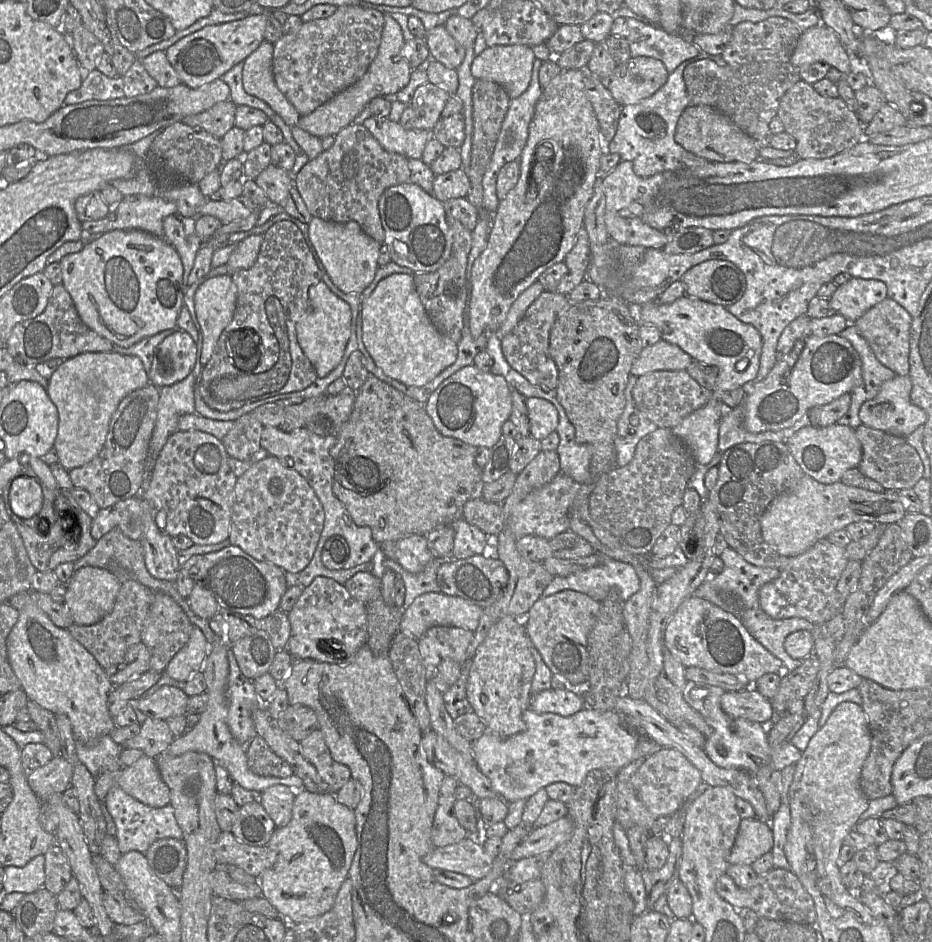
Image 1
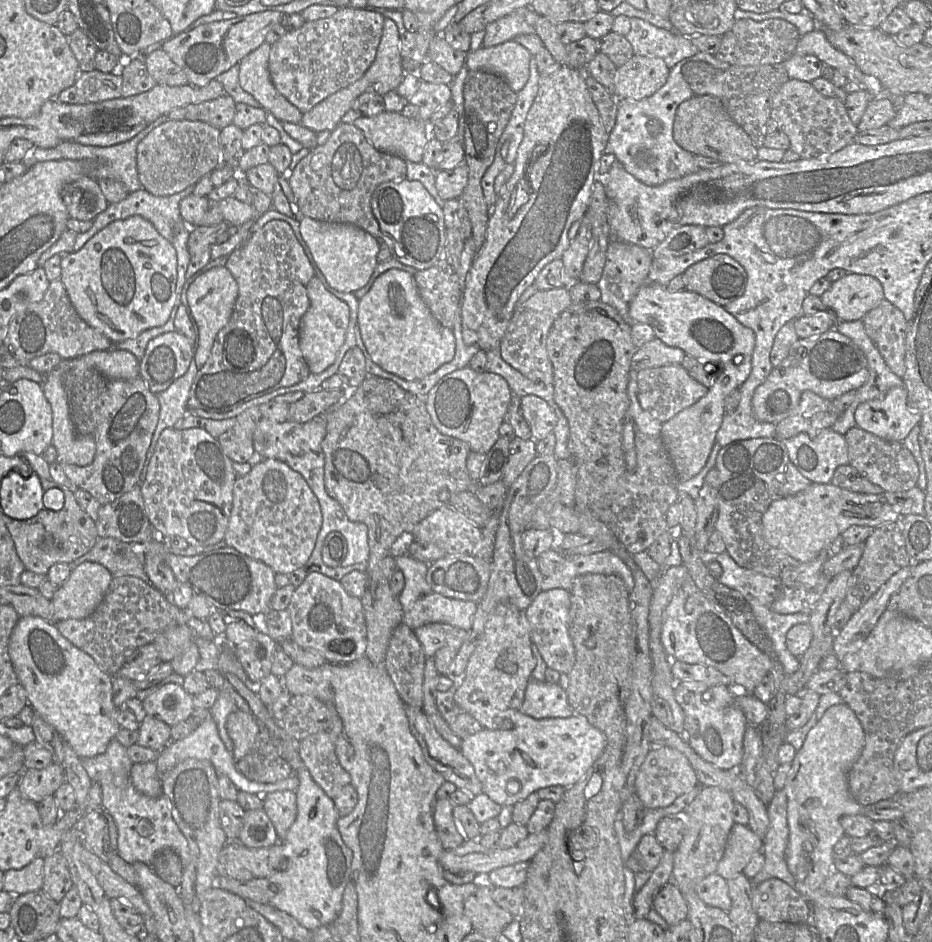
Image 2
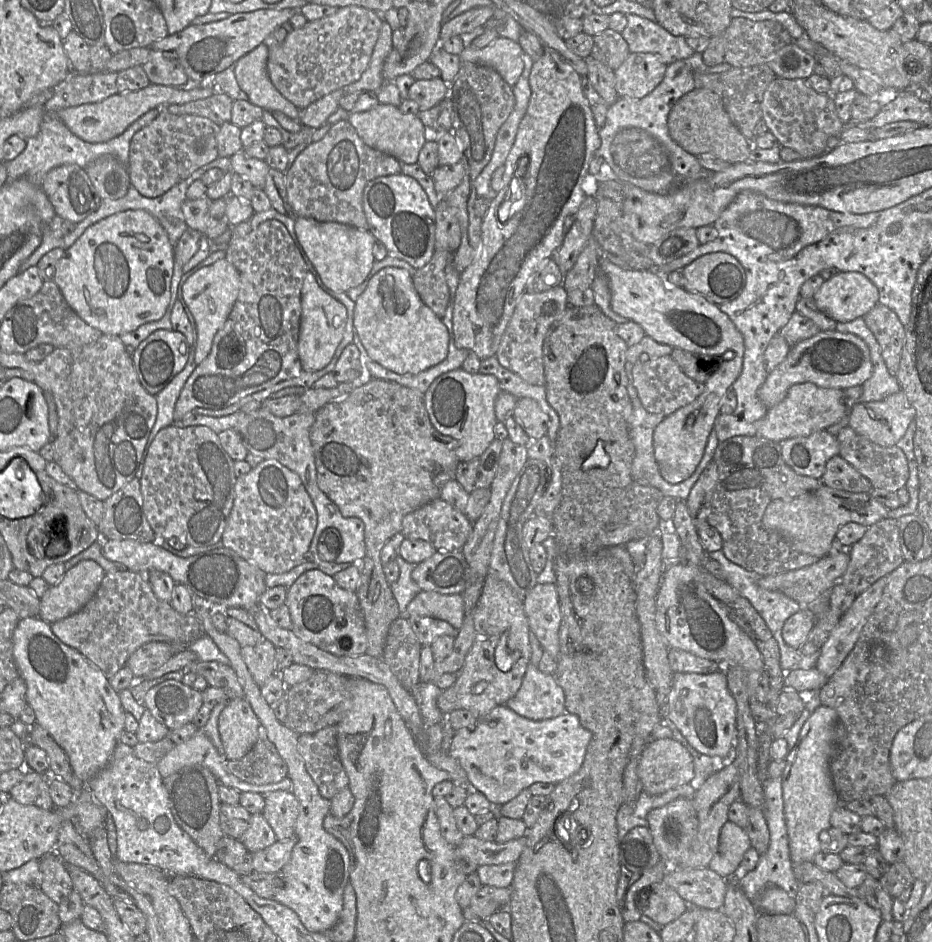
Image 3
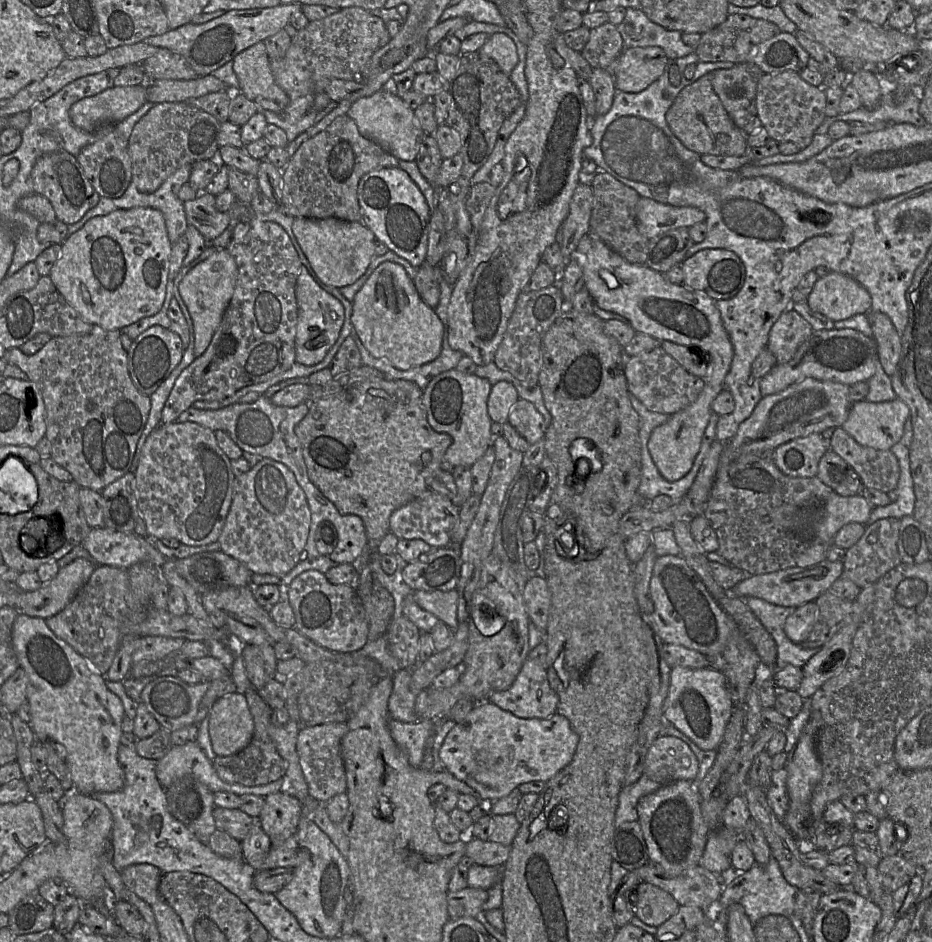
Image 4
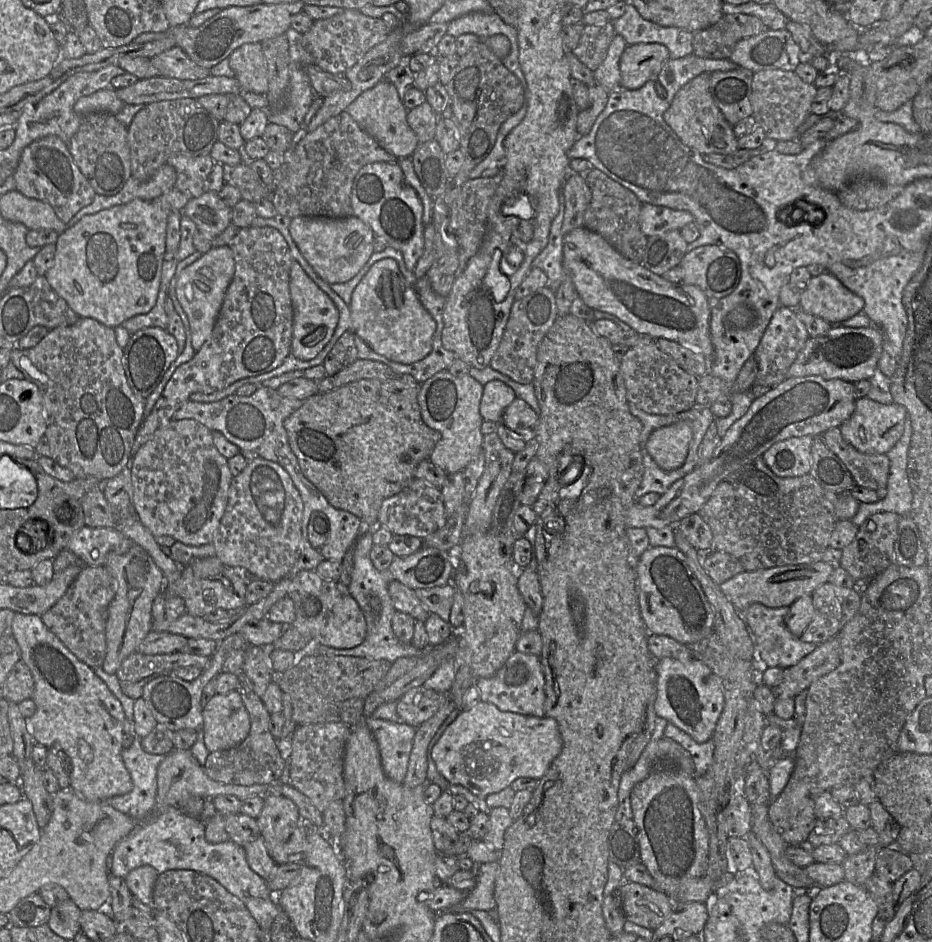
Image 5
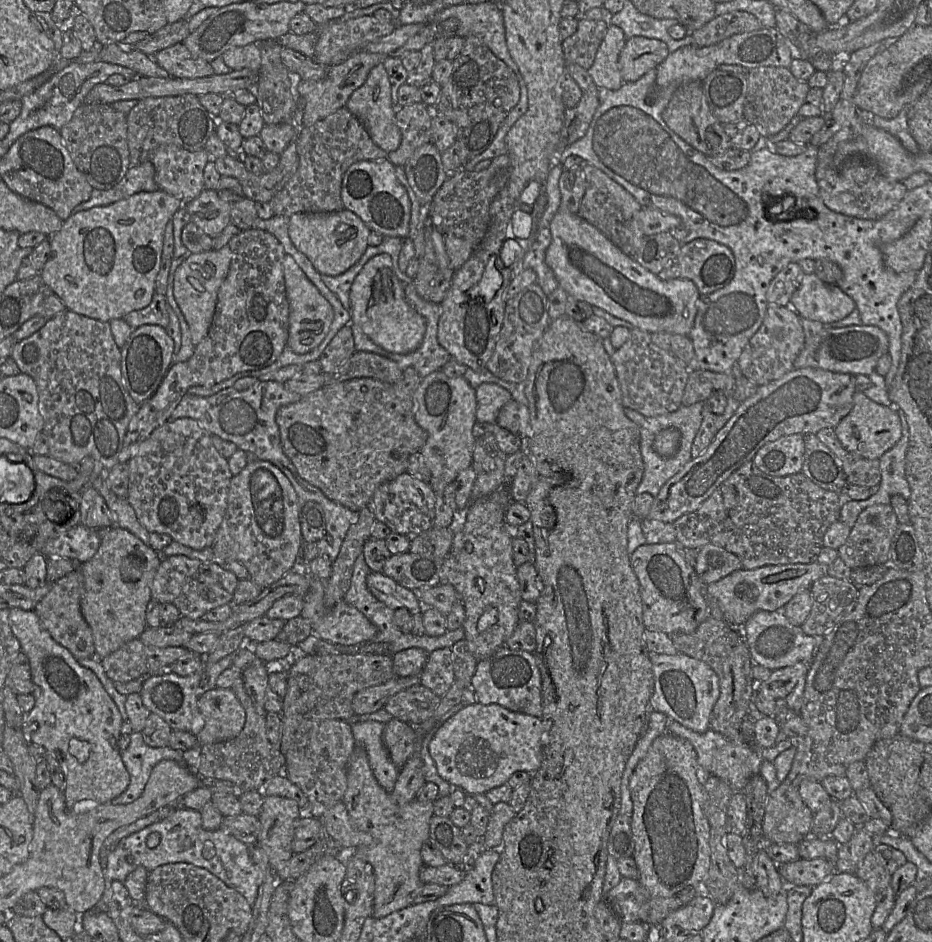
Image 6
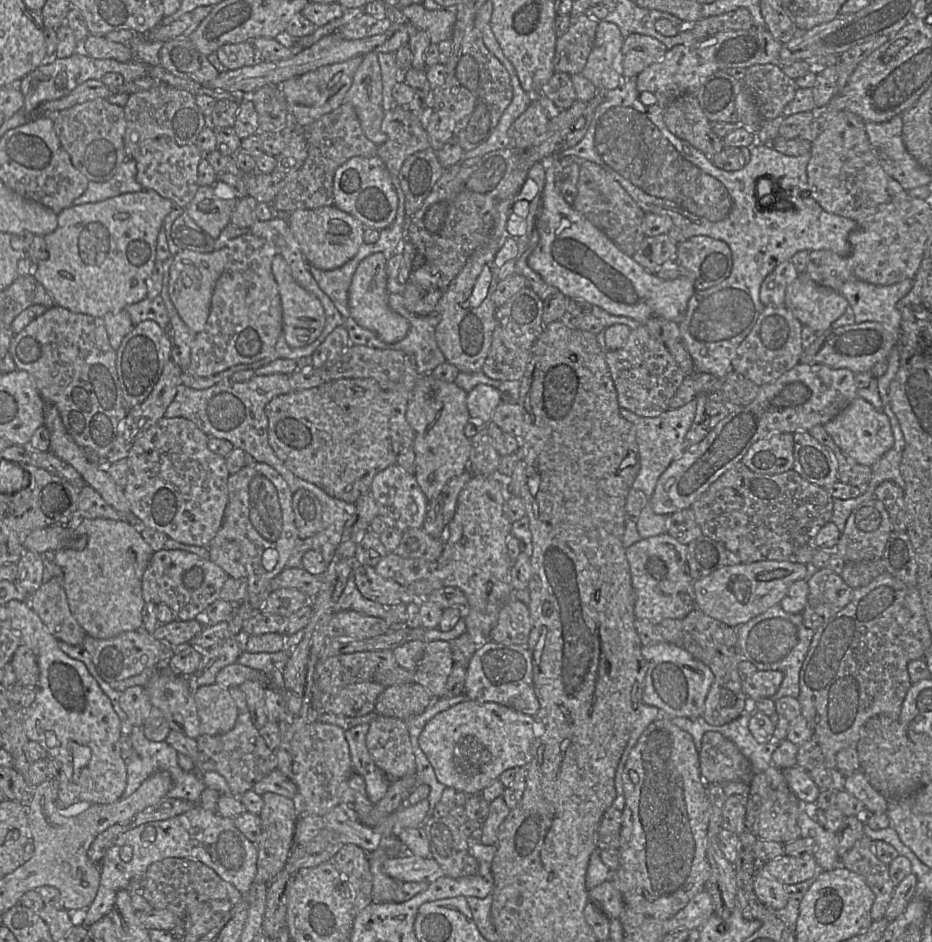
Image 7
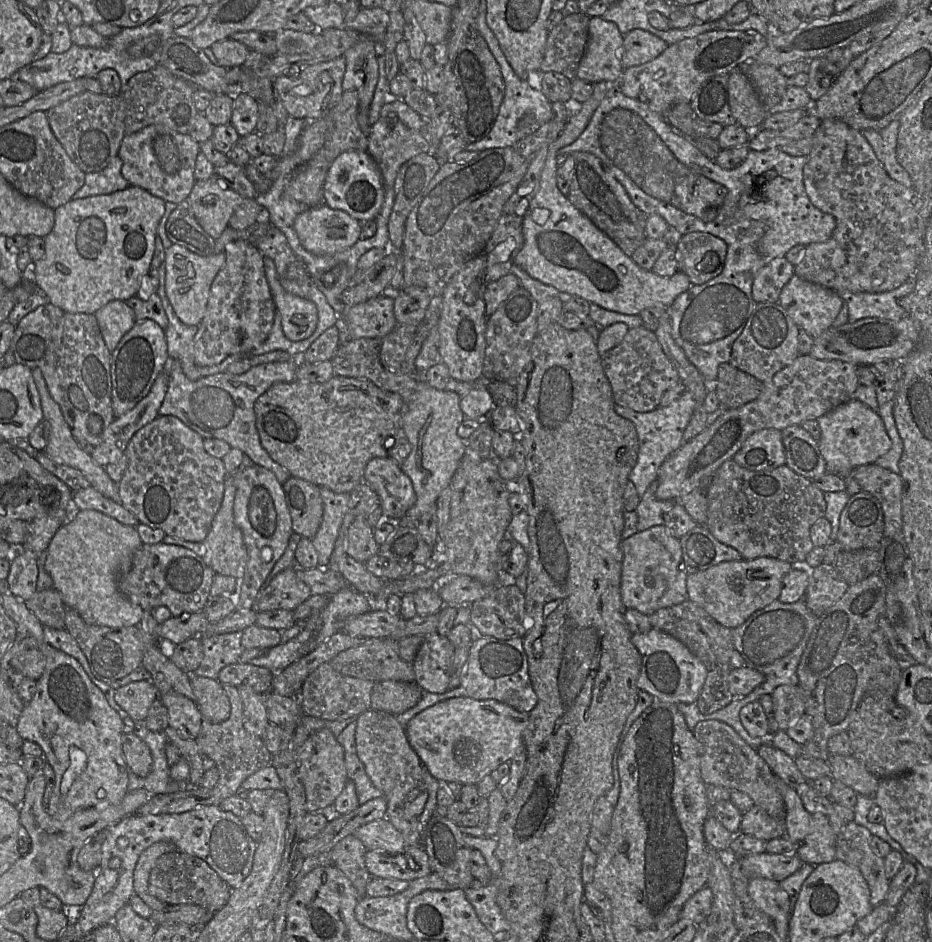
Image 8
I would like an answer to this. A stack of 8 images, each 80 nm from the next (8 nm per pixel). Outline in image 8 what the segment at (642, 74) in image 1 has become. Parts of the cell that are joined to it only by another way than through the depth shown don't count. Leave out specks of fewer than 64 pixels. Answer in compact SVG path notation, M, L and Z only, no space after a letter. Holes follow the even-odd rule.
M633 29L624 35L622 65L626 69L644 64L658 57L668 46L663 39L648 31Z

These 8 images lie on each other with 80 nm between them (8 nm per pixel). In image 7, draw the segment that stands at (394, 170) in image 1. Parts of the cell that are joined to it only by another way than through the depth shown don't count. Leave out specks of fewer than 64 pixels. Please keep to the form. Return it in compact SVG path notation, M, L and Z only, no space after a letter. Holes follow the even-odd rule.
M343 102L338 108L302 128L307 145L307 157L296 175L277 193L271 205L277 213L291 213L298 209L332 206L333 181L338 167L352 157L375 157L377 145L364 134L353 106Z

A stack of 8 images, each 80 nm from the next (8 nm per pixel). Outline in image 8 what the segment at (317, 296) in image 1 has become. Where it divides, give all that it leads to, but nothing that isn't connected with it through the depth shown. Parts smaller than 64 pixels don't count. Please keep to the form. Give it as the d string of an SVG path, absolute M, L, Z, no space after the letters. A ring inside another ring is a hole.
M264 257L264 269L286 337L291 341L310 337L318 324L316 304L283 288L272 259Z

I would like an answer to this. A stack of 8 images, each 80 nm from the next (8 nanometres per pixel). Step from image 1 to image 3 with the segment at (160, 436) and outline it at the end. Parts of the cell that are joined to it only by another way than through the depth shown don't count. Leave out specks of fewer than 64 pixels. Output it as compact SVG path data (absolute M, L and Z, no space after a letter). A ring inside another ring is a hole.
M193 343L188 352L188 360L183 370L179 372L163 390L161 390L157 395L155 395L157 400L157 417L155 424L148 437L147 443L145 445L142 460L146 458L148 449L158 432L161 429L173 425L175 423L175 404L187 379L190 377L190 375L193 373L197 366L195 363L195 354L196 344Z

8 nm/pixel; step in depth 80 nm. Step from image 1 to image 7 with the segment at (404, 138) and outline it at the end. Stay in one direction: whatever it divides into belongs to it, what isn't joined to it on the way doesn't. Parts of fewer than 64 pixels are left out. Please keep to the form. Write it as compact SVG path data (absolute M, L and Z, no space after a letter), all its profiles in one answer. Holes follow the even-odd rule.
M375 52L367 53L362 57L344 100L353 106L365 136L376 145L387 139L381 128L385 116L382 88L378 55Z

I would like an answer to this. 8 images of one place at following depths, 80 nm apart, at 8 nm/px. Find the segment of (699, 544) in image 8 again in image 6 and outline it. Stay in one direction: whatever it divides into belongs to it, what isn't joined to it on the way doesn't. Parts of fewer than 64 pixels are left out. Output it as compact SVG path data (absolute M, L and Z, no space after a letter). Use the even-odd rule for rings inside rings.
M710 542L697 549L693 568L700 580L709 584L742 569L743 565L736 554Z

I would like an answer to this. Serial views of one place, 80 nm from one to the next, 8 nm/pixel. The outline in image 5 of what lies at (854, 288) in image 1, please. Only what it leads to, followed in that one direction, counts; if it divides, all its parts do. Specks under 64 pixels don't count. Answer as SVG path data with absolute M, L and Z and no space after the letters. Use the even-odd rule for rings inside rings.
M824 272L812 276L800 296L799 308L804 312L820 317L829 323L847 320L863 311L864 300L846 288L833 274Z

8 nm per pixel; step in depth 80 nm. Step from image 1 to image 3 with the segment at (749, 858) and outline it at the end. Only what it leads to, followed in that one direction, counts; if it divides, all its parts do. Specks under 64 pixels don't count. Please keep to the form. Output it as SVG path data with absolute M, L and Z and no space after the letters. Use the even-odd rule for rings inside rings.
M727 821L720 833L718 850L708 868L726 880L732 880L751 842L744 828Z

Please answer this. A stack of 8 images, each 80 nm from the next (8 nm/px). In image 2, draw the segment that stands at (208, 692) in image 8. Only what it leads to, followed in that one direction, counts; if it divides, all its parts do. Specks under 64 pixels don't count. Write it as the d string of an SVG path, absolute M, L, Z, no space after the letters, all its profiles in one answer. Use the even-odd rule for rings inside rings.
M239 709L228 715L226 728L233 742L233 757L238 761L252 748L259 724L251 714Z

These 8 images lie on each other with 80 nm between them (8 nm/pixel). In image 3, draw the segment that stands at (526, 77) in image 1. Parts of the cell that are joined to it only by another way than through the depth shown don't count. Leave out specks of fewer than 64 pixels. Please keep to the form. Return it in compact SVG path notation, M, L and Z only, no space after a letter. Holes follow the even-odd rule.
M499 36L484 48L466 47L459 56L462 62L490 66L513 88L524 69L523 53L517 42Z

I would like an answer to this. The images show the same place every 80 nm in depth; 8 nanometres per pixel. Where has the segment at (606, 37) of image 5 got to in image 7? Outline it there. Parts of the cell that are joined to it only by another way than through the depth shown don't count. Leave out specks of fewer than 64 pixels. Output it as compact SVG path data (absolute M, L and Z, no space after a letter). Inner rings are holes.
M585 13L570 17L568 30L556 40L553 59L556 72L570 75L582 72L593 49L599 21Z

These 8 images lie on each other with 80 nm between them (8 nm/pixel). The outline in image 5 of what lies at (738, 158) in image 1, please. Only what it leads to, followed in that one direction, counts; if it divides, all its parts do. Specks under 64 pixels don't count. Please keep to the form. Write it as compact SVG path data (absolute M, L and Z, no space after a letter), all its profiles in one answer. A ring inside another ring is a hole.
M702 73L685 84L675 95L663 119L680 140L701 155L731 154L739 149L733 126L714 103L709 90L710 73Z

